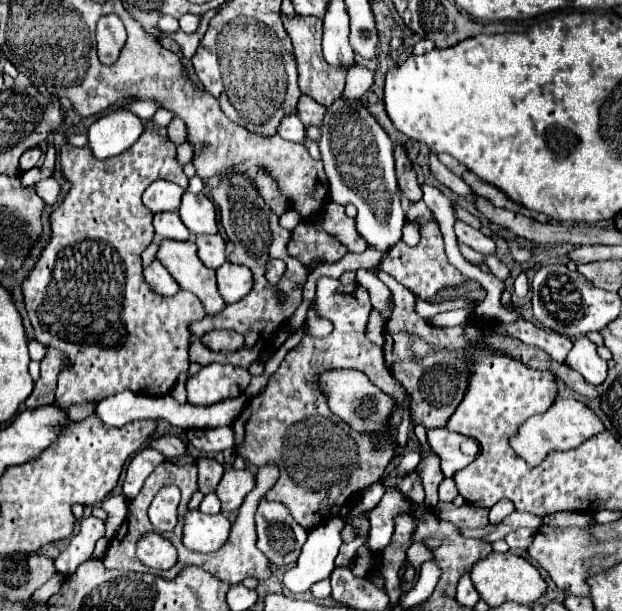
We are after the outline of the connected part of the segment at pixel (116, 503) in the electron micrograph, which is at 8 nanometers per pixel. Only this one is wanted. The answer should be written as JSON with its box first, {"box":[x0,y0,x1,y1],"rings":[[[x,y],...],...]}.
{"box":[103,496,129,538],"rings":[[[109,496],[105,502],[103,502],[103,508],[109,512],[109,518],[105,520],[107,524],[107,532],[105,536],[107,538],[113,538],[115,532],[119,530],[121,522],[125,520],[125,510],[129,510],[129,502],[125,496]]]}

